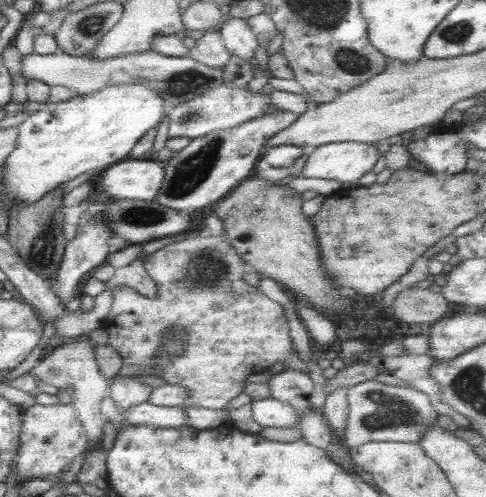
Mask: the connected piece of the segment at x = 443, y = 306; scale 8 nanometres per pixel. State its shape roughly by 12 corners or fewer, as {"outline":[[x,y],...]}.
{"outline":[[414,285],[391,304],[398,320],[436,323],[448,301]]}

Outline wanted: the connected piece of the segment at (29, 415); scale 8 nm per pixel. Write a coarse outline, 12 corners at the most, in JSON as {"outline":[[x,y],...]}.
{"outline":[[71,403],[23,413],[20,481],[55,478],[88,437]]}

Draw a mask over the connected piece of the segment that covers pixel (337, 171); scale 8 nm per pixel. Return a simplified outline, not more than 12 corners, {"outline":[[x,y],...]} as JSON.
{"outline":[[376,146],[317,147],[300,178],[358,182],[376,166]]}

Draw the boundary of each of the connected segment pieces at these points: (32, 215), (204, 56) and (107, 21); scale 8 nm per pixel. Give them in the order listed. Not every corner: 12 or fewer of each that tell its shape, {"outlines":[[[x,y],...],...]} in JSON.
{"outlines":[[[62,188],[15,204],[6,240],[36,274],[53,278],[67,240]],[[216,31],[196,35],[187,56],[223,68],[231,54]],[[119,2],[71,12],[54,34],[70,56],[87,56],[120,20]]]}

